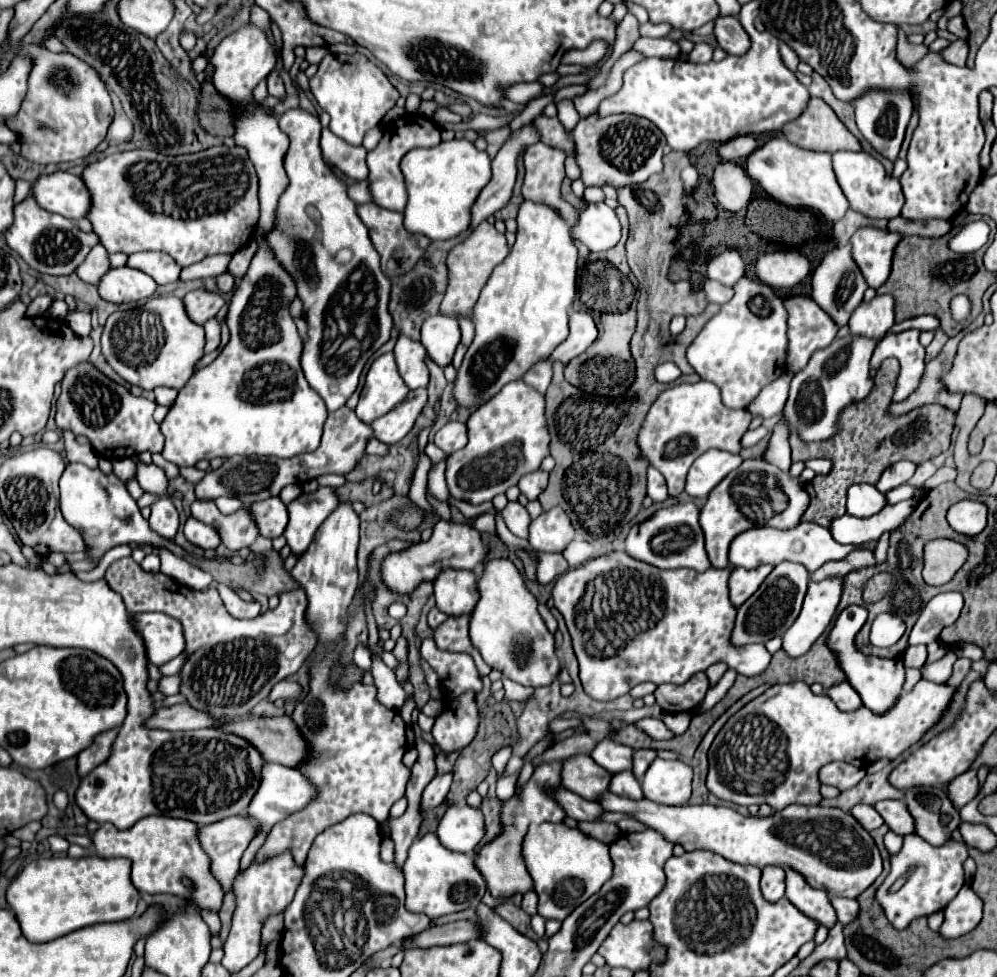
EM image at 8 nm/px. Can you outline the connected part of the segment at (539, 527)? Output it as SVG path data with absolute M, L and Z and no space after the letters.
M553 507L553 511L541 513L537 519L531 521L529 527L529 543L535 549L547 553L563 553L573 537L575 529L561 507Z

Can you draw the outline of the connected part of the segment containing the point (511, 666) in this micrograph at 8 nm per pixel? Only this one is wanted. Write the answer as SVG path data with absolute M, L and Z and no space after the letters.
M491 559L483 563L483 575L477 581L477 589L479 601L471 613L469 637L485 663L525 687L543 687L555 681L561 669L555 639L537 611L537 599L527 589L525 575L509 559Z

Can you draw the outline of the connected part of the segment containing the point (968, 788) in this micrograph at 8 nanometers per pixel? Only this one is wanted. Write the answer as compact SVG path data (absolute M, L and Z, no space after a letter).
M969 769L961 777L955 777L949 783L949 799L959 809L965 803L969 803L973 797L977 797L977 785L979 785L977 771L975 769Z

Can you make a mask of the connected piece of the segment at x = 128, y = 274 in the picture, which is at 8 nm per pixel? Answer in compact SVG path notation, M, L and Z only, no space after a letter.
M131 267L109 269L97 285L99 297L115 305L149 299L155 293L155 289L157 283L147 273L141 273L139 269Z

